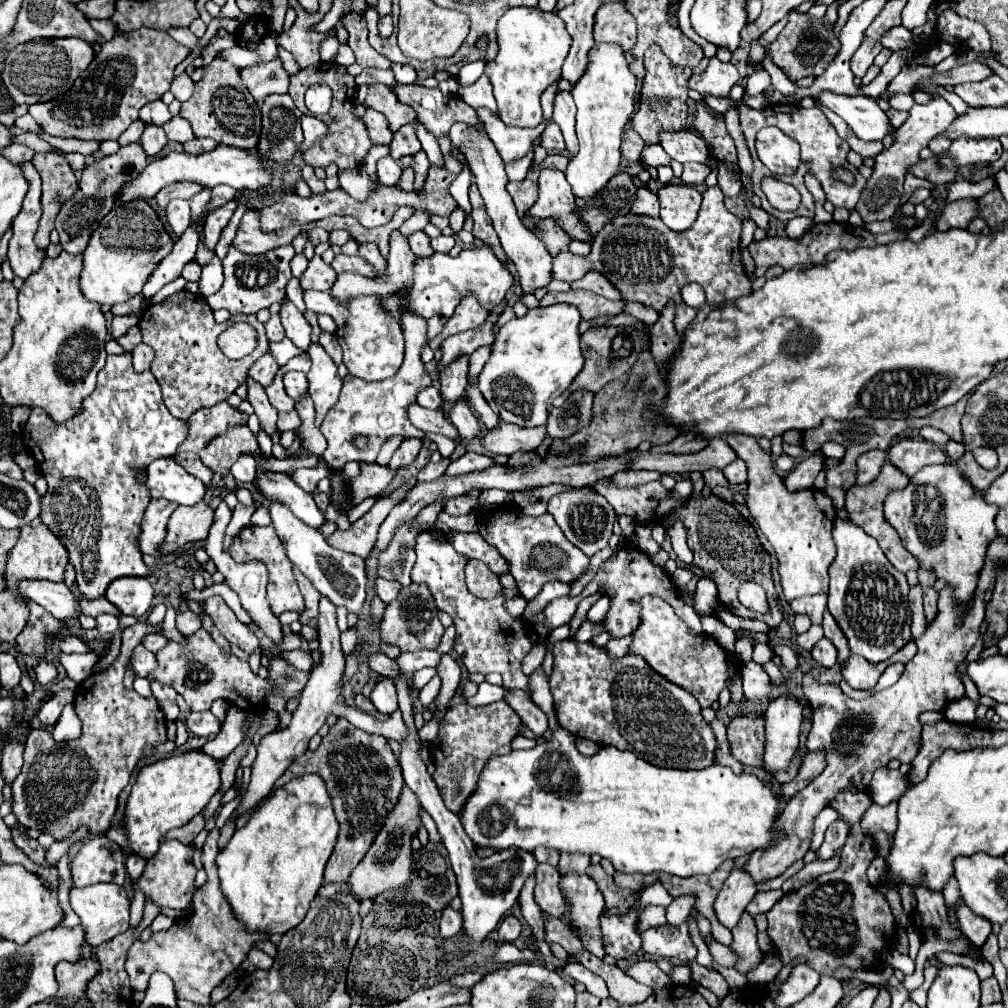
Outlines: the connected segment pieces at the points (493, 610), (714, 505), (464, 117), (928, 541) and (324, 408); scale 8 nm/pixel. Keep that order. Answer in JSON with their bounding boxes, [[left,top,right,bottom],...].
[[412,530,548,736],[664,472,782,628],[394,84,484,138],[884,464,998,606],[306,342,342,428]]

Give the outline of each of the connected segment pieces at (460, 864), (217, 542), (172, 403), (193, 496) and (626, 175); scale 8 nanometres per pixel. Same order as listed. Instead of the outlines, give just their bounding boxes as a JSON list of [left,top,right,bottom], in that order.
[[370,652,536,952],[204,500,284,644],[138,290,268,420],[148,458,206,506],[578,172,636,232]]

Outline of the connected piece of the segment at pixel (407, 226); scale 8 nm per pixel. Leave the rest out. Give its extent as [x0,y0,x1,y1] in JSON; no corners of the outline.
[400,210,432,236]

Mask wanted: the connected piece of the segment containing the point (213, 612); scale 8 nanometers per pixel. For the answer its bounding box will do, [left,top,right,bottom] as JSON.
[204,596,260,654]

